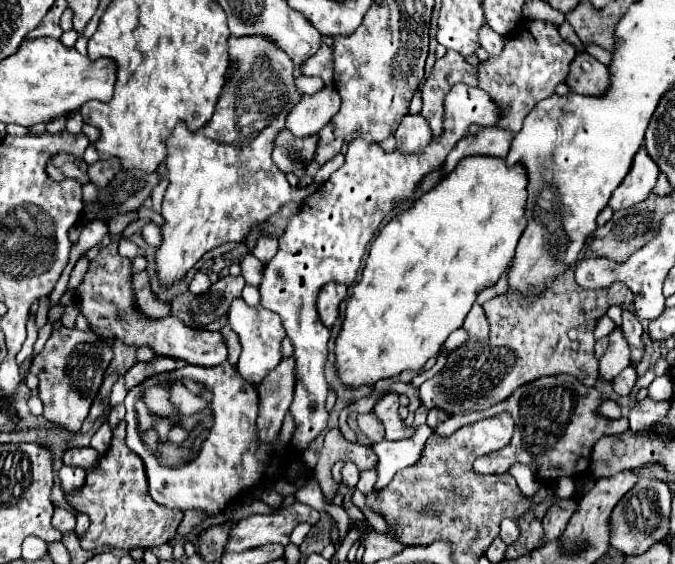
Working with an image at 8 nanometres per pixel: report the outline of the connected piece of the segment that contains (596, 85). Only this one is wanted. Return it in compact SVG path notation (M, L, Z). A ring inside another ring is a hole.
M578 52L570 62L566 84L572 92L584 96L602 96L608 88L608 68L586 52Z

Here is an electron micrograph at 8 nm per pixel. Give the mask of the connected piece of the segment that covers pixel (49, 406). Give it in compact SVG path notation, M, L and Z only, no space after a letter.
M60 326L56 330L52 330L44 350L34 358L30 373L36 374L38 378L38 398L44 404L44 418L64 426L66 430L78 434L82 422L88 416L90 404L96 398L102 380L104 380L104 372L108 368L108 364L112 362L114 354L112 354L112 346L94 330L78 330L74 328L66 328Z

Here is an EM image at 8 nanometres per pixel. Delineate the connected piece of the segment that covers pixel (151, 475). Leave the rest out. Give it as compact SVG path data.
M228 362L204 370L202 366L186 366L184 378L196 380L204 384L206 390L212 392L212 428L208 432L208 438L204 440L198 456L182 464L180 468L162 466L158 458L146 448L146 444L140 438L138 432L138 414L134 408L134 402L138 396L142 396L144 388L148 386L134 386L126 396L126 444L132 452L136 452L146 470L148 478L148 492L154 502L178 508L178 510L200 510L208 516L220 514L230 502L234 502L244 490L250 490L252 486L264 484L268 478L280 472L280 464L276 464L282 456L286 456L290 450L278 448L278 440L274 446L260 446L256 438L256 416L258 416L258 392L252 384L244 382L236 368L232 368Z

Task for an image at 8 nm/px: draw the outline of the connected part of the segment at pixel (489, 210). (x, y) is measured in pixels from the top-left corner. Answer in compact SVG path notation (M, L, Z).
M464 158L448 178L444 178L436 188L432 188L428 194L424 194L420 200L414 202L410 210L398 212L376 236L376 240L370 246L366 266L362 270L362 280L354 286L352 298L346 302L346 314L342 320L342 330L338 332L338 338L334 342L334 356L336 356L336 372L340 374L340 382L346 388L360 388L360 386L374 386L378 380L394 378L404 370L420 370L428 358L436 356L444 340L448 338L450 332L456 328L462 328L466 314L470 312L474 300L478 294L490 286L494 286L500 278L500 274L506 270L510 258L514 258L514 250L518 244L520 234L524 232L526 218L524 218L524 204L526 204L526 174L522 166L512 166L508 168L504 160L500 158Z

